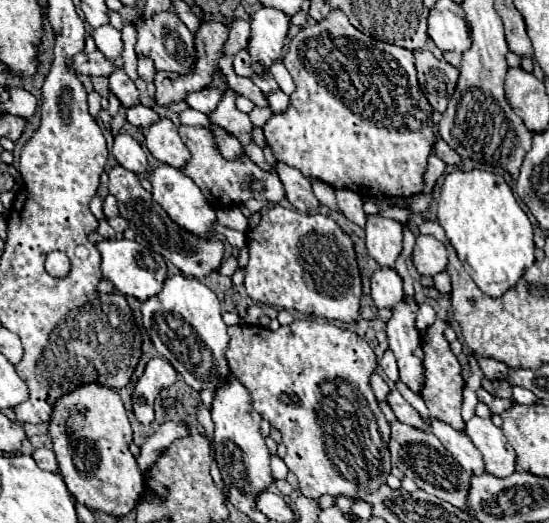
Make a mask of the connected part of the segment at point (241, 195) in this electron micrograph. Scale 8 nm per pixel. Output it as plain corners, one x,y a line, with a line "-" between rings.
180,125
178,131
182,137
182,143
188,147
188,151
192,155
186,161
186,165
182,167
182,173
200,187
200,191
204,193
204,197
208,199
208,203
212,207
220,209
220,207
228,207
228,203
242,205
242,201
248,201
248,199
258,199
258,201
268,201
268,203
278,203
284,199
284,185
278,175
260,169
250,159
246,159
246,161
222,159
222,155
216,149
214,137
204,127

